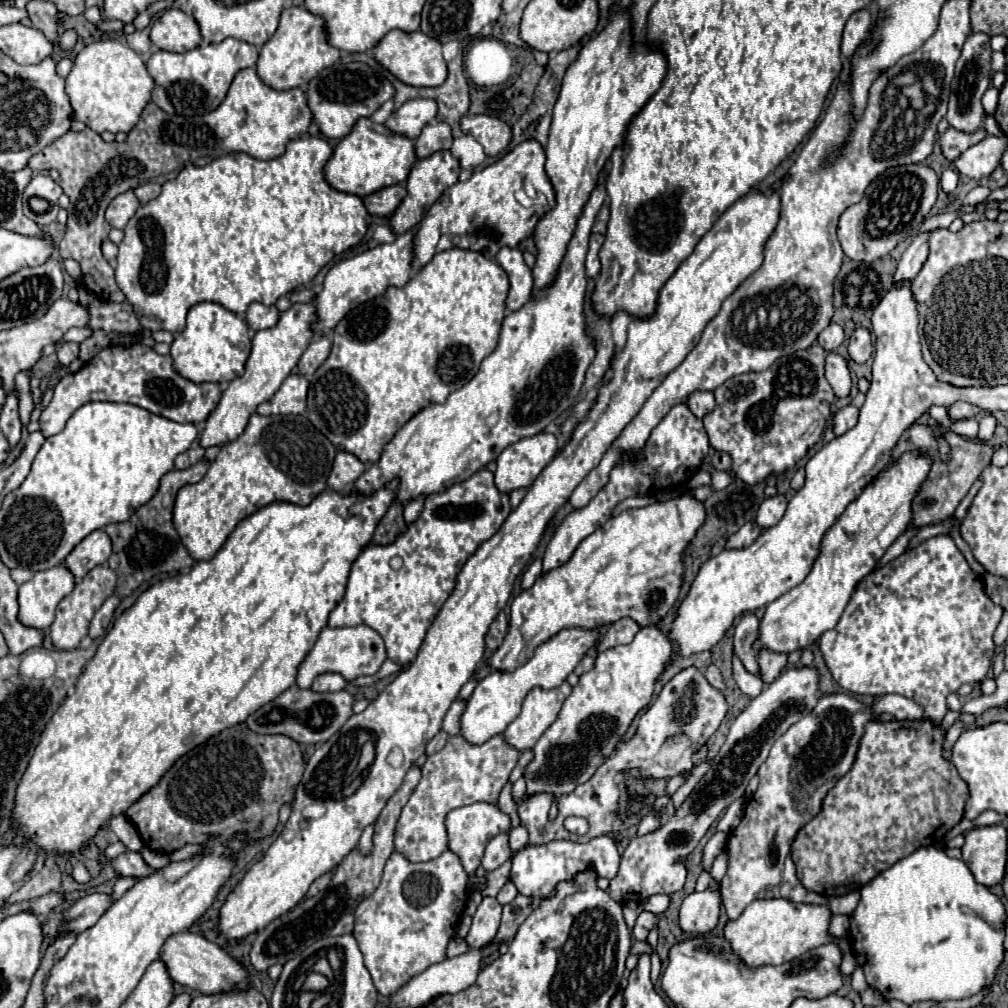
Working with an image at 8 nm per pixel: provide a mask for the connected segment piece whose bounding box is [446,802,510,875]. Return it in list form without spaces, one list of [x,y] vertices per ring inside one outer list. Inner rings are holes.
[[[476,802],[470,806],[462,806],[452,810],[446,816],[446,832],[448,832],[448,850],[452,850],[460,860],[467,875],[476,872],[476,868],[482,862],[484,856],[484,848],[488,844],[490,838],[494,838],[500,832],[506,832],[510,828],[510,818],[500,812],[494,804],[486,804],[486,802]]]

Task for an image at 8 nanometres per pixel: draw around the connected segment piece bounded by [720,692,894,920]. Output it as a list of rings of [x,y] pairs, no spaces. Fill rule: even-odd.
[[[836,692],[836,694],[824,694],[818,698],[816,708],[800,718],[796,724],[790,726],[786,734],[782,734],[774,746],[770,748],[768,760],[758,770],[758,790],[752,794],[746,812],[738,824],[738,828],[728,836],[728,870],[720,882],[720,894],[722,894],[722,906],[728,910],[728,918],[738,918],[744,908],[754,900],[766,900],[766,898],[786,898],[792,902],[804,902],[804,904],[826,904],[826,898],[820,894],[808,892],[800,880],[796,878],[796,864],[792,860],[792,842],[800,828],[804,828],[820,810],[822,800],[830,792],[830,788],[838,782],[838,778],[846,776],[856,760],[860,738],[864,734],[864,726],[870,720],[892,720],[892,714],[876,714],[874,708],[868,708],[860,700]]]

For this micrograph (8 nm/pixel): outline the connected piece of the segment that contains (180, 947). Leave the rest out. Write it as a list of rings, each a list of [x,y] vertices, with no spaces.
[[[184,930],[180,934],[170,936],[162,950],[160,950],[160,960],[166,964],[168,974],[172,980],[190,986],[202,994],[212,994],[212,992],[226,992],[228,988],[246,988],[246,970],[234,962],[228,952],[224,952],[218,944],[206,940],[200,934],[194,934],[190,930]]]

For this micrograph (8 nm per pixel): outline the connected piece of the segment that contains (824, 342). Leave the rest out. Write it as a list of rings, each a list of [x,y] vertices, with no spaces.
[[[830,322],[830,326],[828,326],[826,330],[822,330],[820,336],[818,336],[818,344],[820,344],[826,352],[836,350],[842,342],[844,342],[844,330],[842,330],[838,324],[834,324],[834,322]]]

